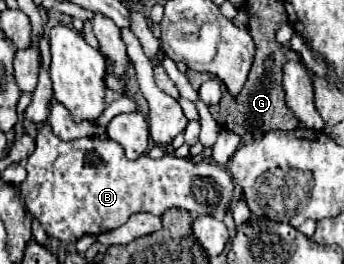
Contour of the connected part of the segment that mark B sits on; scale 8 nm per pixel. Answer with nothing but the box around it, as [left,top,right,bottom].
[19,124,235,242]

